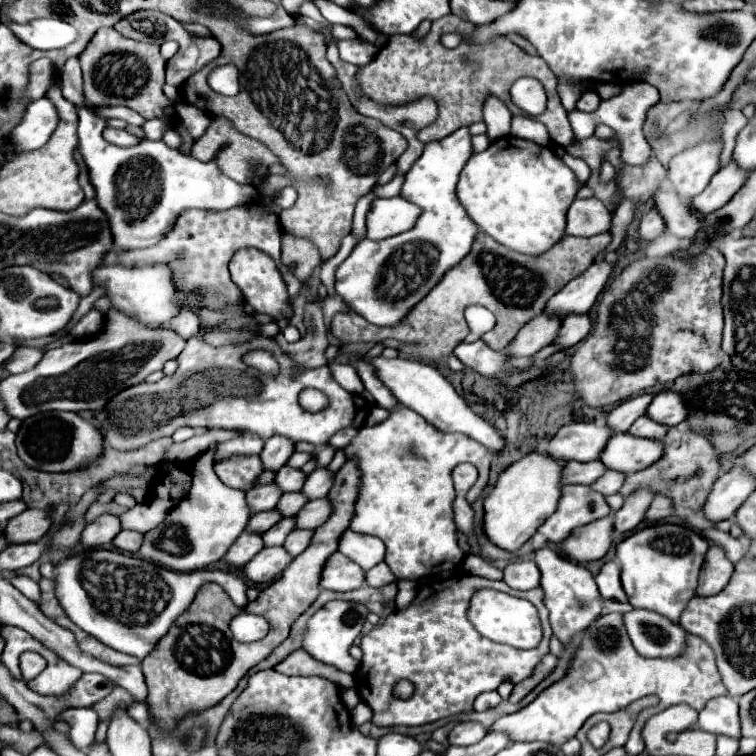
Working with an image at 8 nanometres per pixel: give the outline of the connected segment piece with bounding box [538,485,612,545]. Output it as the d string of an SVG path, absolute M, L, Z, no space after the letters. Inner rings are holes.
M564 485L558 509L540 525L540 533L550 543L562 543L576 527L588 525L600 517L610 515L610 507L598 491L590 485Z

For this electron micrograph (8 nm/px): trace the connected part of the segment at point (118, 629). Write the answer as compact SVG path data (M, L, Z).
M98 547L70 555L56 565L56 599L66 615L88 635L112 649L120 649L120 653L144 659L156 647L156 641L170 629L172 621L176 621L176 617L192 603L198 587L208 581L218 583L242 611L230 622L234 639L243 643L264 639L268 633L266 619L244 611L248 605L246 581L224 569L198 569L188 573L170 571L154 567L138 557Z

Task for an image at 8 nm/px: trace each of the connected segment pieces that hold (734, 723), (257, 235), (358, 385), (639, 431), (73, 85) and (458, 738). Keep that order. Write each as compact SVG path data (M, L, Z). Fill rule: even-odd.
M724 695L708 701L700 711L700 727L710 733L741 738L739 706L732 697Z
M240 205L226 213L206 213L200 209L190 209L188 213L182 213L182 217L178 217L172 233L168 233L168 237L164 237L164 241L160 241L158 245L144 251L126 251L120 255L116 251L110 251L104 257L104 265L122 263L128 267L140 267L150 263L166 263L174 273L178 301L184 301L186 289L192 291L190 309L200 317L202 325L216 325L242 313L240 291L230 281L228 273L230 257L242 247L256 247L260 251L266 251L276 263L280 261L280 221L276 215L260 213L258 209L258 205Z
M328 363L328 367L330 367L330 373L338 385L348 389L350 393L362 393L364 391L362 379L358 377L356 369L350 363Z
M642 415L638 417L632 427L630 427L630 433L632 435L638 435L638 437L652 437L652 439L662 439L668 431L668 425L660 425L656 421L652 421L648 415Z
M76 57L68 59L66 65L60 69L60 81L62 81L62 93L68 101L74 105L84 105L84 91L82 91L82 71Z
M464 721L464 723L458 723L450 735L448 735L448 743L450 745L460 745L460 747L468 747L468 745L474 745L478 741L482 741L482 737L486 735L486 727L482 727L480 723L476 721Z

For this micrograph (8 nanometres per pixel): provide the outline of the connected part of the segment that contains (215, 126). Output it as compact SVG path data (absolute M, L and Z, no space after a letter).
M210 115L210 119L212 119L210 127L190 149L190 155L196 157L198 161L212 161L214 159L220 165L220 171L238 183L252 183L256 163L264 163L264 165L280 163L280 159L264 143L260 143L252 137L244 137L244 133L236 131L236 127L232 125L230 119L224 119L218 115Z

